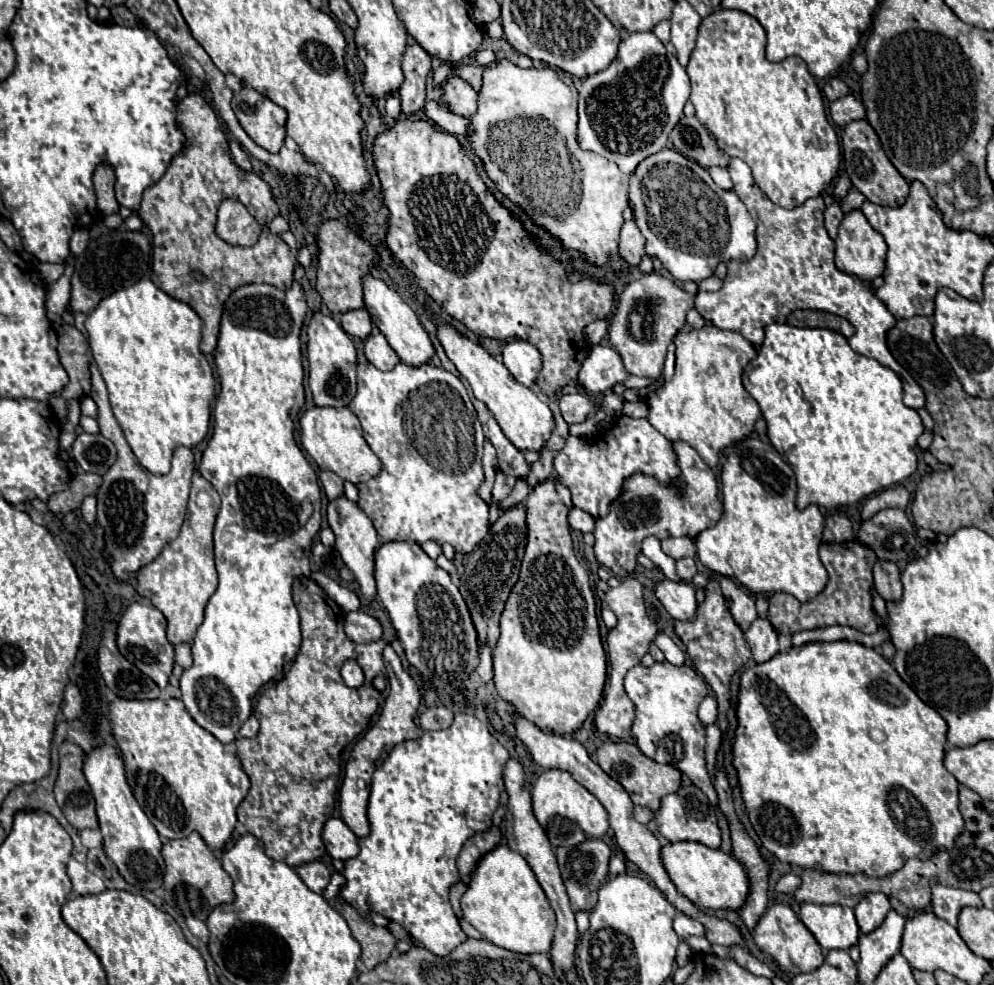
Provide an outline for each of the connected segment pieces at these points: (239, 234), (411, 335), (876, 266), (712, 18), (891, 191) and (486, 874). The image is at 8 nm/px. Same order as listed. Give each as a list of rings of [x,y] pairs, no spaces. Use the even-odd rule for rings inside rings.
[[[226,198],[218,206],[216,234],[232,246],[252,246],[258,242],[260,224],[250,216],[240,200]]]
[[[364,274],[362,288],[364,288],[364,308],[370,312],[374,324],[388,338],[388,344],[394,348],[394,352],[400,356],[400,360],[406,364],[412,364],[412,366],[426,364],[432,358],[434,348],[432,348],[432,342],[430,342],[426,330],[420,326],[414,310],[398,296],[398,292],[394,288],[390,288],[384,280],[380,280],[372,274]]]
[[[860,208],[846,212],[844,220],[840,222],[840,232],[836,238],[836,266],[848,274],[856,274],[862,280],[870,282],[872,278],[882,274],[884,258],[886,258],[884,236],[878,230],[872,230],[868,218],[864,218],[864,212]]]
[[[720,10],[720,12],[714,12],[710,16],[706,16],[698,28],[698,42],[696,42],[696,48],[690,56],[690,62],[688,62],[688,76],[690,76],[690,84],[692,84],[692,92],[690,92],[690,102],[694,104],[696,108],[696,116],[698,120],[708,128],[708,132],[714,136],[719,148],[724,150],[730,157],[738,157],[752,170],[752,176],[754,176],[754,182],[758,184],[758,188],[772,200],[776,202],[778,206],[784,206],[788,210],[796,208],[796,206],[802,206],[808,198],[816,198],[820,196],[830,184],[832,180],[836,178],[838,174],[838,168],[840,168],[840,144],[838,144],[838,136],[834,132],[834,128],[830,126],[828,122],[828,116],[826,116],[826,108],[824,108],[824,100],[822,100],[822,94],[812,78],[812,74],[808,72],[808,66],[802,58],[796,58],[796,56],[790,56],[778,64],[772,64],[766,60],[764,56],[764,48],[766,48],[766,32],[764,28],[760,26],[760,22],[746,14],[746,12],[740,12],[740,10]]]
[[[856,120],[846,124],[846,136],[842,130],[842,148],[844,148],[846,172],[854,188],[858,188],[870,202],[880,206],[900,206],[906,200],[910,182],[892,166],[868,120]]]
[[[498,844],[476,862],[460,904],[464,920],[470,922],[488,942],[520,954],[550,950],[556,928],[554,910],[528,862],[518,852],[510,850],[508,844]]]

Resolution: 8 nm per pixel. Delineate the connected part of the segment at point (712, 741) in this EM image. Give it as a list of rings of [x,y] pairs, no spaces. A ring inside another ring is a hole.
[[[716,724],[708,726],[706,728],[706,768],[708,768],[710,778],[712,778],[712,774],[716,774],[716,756],[718,756],[720,740],[722,740],[720,728]]]

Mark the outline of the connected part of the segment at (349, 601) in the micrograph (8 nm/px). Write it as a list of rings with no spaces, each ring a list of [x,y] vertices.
[[[312,572],[310,578],[312,578],[318,586],[322,586],[324,592],[326,592],[342,610],[352,612],[352,610],[358,610],[358,608],[360,608],[358,596],[356,596],[352,590],[348,590],[348,588],[340,586],[338,582],[334,582],[330,576],[326,576],[326,574],[322,574],[322,572]]]

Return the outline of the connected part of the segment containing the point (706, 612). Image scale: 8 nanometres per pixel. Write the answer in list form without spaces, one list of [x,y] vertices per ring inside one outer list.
[[[708,580],[706,584],[706,598],[704,602],[698,604],[696,608],[696,618],[692,620],[674,620],[674,630],[678,634],[678,638],[682,640],[682,644],[686,646],[686,652],[690,654],[696,670],[706,678],[706,682],[712,686],[712,690],[716,692],[716,700],[718,700],[718,726],[724,730],[726,728],[726,710],[730,706],[728,698],[728,688],[730,688],[730,678],[732,674],[742,668],[750,658],[750,646],[744,638],[744,632],[740,630],[740,626],[734,622],[732,614],[730,614],[730,602],[724,598],[720,584],[716,580]]]

